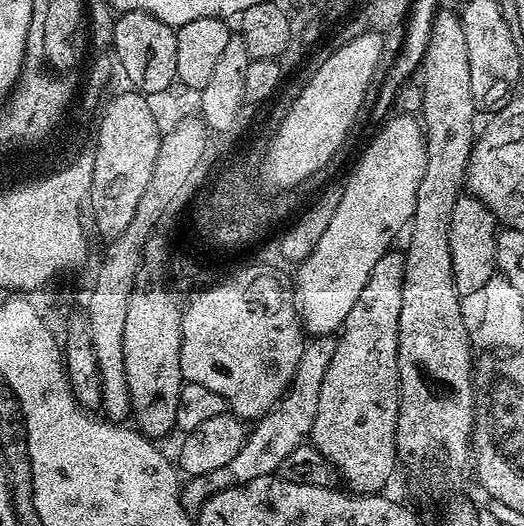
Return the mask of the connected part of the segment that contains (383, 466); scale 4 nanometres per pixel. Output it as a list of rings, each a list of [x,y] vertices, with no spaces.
[[[392,248],[377,260],[369,280],[365,280],[365,288],[361,288],[361,296],[357,296],[357,304],[353,304],[353,308],[349,308],[349,316],[345,316],[336,352],[321,382],[316,419],[309,437],[310,445],[316,446],[321,456],[329,460],[342,485],[352,494],[386,491],[399,461],[395,437],[399,423],[399,321],[406,255],[397,250]]]

